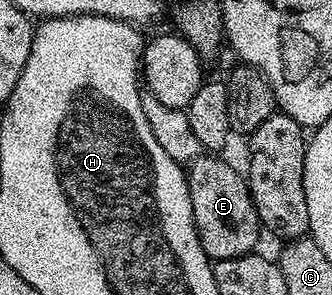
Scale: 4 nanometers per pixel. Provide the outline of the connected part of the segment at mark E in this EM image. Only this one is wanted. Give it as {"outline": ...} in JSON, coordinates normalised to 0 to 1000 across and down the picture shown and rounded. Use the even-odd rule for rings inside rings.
{"outline":[[[596,529],[566,553],[563,600],[575,651],[575,719],[611,854],[636,881],[726,875],[777,844],[792,769],[750,661],[750,620],[666,529]]]}

